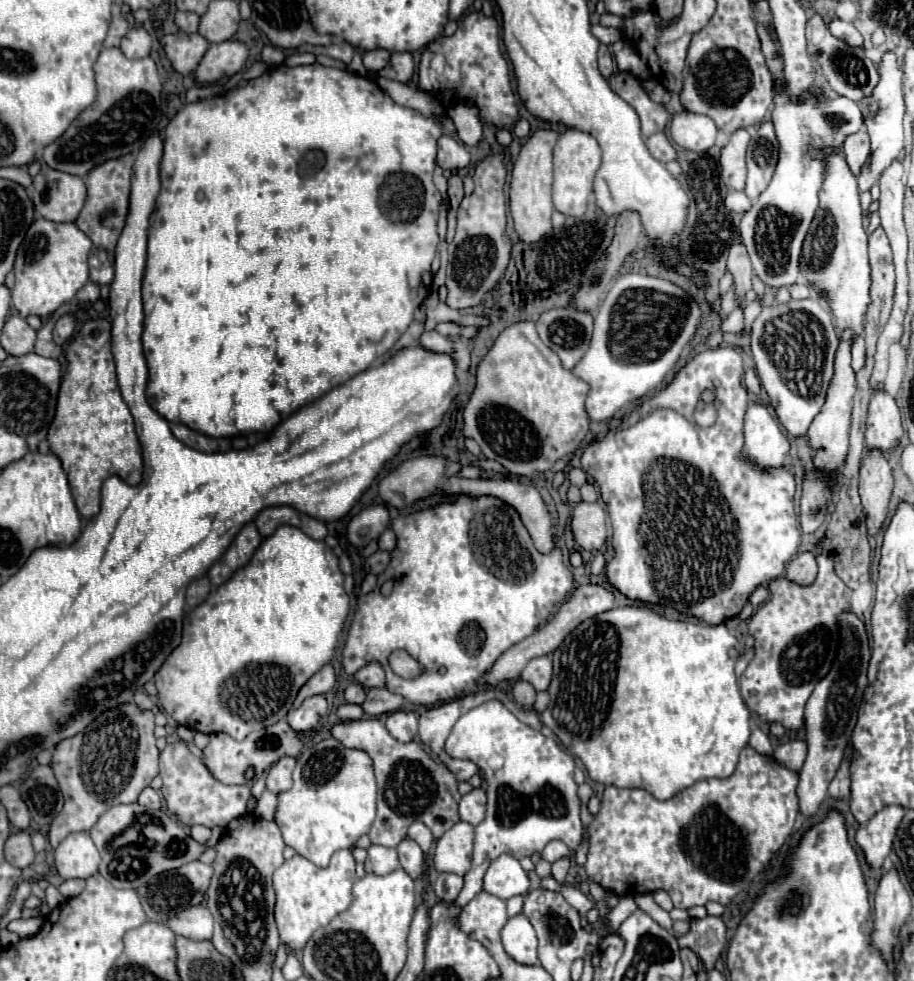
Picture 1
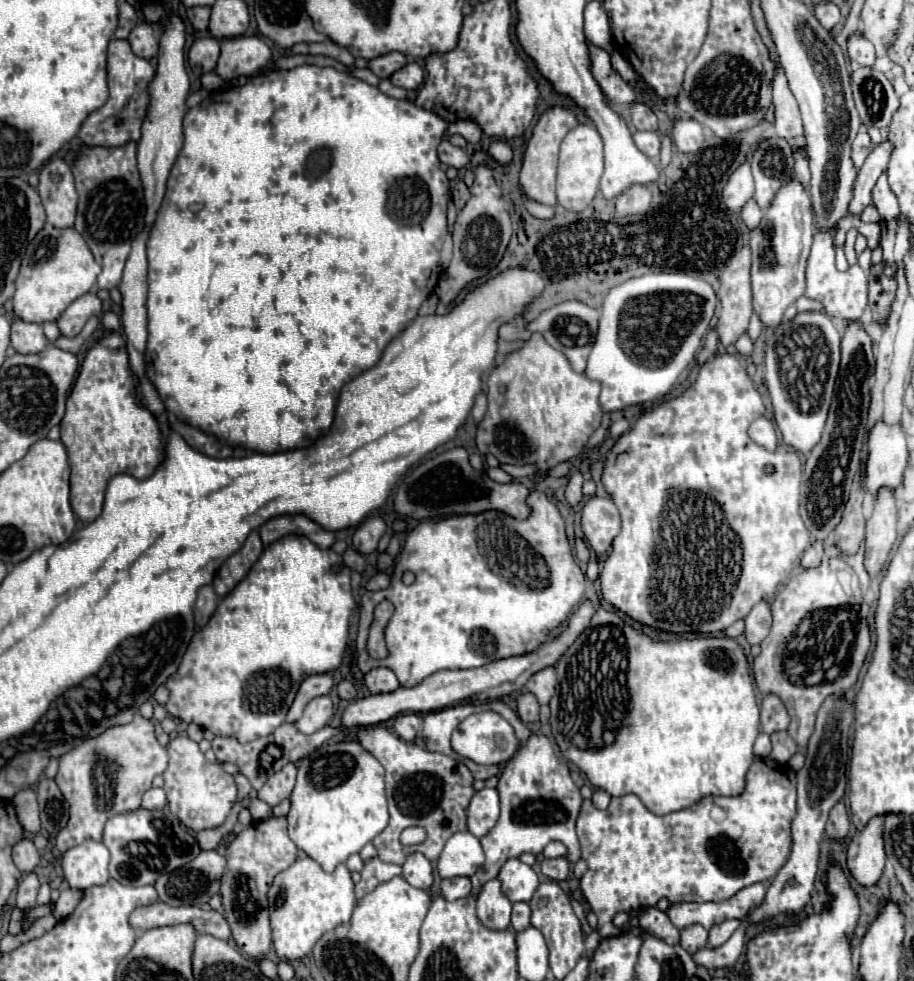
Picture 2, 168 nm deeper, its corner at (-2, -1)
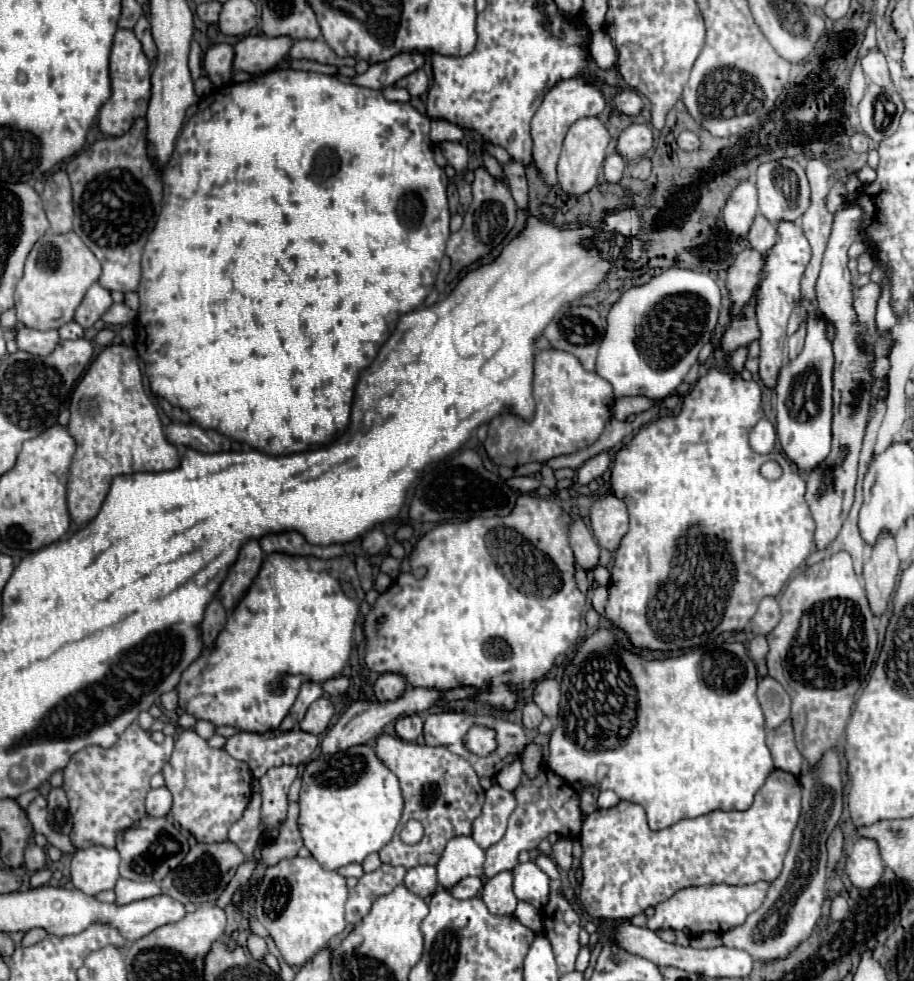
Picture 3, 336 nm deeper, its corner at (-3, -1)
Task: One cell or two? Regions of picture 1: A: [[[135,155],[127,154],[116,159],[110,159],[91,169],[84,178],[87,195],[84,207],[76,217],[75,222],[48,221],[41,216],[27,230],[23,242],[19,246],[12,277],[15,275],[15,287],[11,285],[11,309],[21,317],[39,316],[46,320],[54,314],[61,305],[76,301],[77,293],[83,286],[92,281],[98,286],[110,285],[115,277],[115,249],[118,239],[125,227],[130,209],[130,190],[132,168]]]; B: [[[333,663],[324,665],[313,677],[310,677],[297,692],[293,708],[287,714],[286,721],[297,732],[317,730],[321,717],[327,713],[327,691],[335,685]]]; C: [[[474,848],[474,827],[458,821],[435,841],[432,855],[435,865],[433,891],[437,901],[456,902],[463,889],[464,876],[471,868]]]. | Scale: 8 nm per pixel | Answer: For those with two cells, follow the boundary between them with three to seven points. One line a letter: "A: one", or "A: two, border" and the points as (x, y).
A: two, border (74, 222), (91, 241), (91, 249), (87, 258), (88, 278), (90, 280)
B: two, border (326, 695), (319, 693), (308, 696), (297, 707), (293, 707)
C: two, border (435, 875), (438, 872), (454, 872), (463, 876)

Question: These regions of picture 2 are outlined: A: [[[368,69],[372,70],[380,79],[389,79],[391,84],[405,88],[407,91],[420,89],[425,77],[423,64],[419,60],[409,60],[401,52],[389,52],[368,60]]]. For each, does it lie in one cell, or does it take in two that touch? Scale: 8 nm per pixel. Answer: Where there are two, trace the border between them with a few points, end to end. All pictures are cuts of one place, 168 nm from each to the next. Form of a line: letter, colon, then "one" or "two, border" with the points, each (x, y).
A: two, border (409, 60), (398, 69), (387, 78)

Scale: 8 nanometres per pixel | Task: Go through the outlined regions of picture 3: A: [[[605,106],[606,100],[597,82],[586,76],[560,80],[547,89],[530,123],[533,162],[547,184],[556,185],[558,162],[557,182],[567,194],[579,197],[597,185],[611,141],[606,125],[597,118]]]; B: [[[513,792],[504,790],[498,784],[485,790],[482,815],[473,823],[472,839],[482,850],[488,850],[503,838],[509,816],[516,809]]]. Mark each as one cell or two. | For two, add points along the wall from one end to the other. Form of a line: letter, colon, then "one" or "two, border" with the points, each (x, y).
A: two, border (596, 116), (580, 117), (567, 130), (560, 145), (558, 161)
B: one

